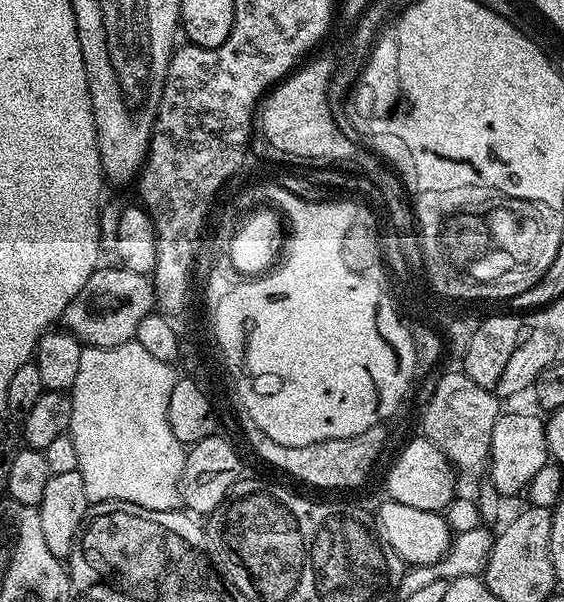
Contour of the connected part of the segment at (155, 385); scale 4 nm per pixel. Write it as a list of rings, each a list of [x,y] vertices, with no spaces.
[[[135,341],[114,347],[82,346],[79,373],[71,392],[71,425],[67,433],[75,441],[75,453],[79,453],[77,470],[83,477],[83,489],[90,504],[118,499],[156,511],[176,511],[182,506],[181,474],[187,447],[171,433],[167,421],[167,401],[179,378],[173,370],[174,364],[159,361]]]

